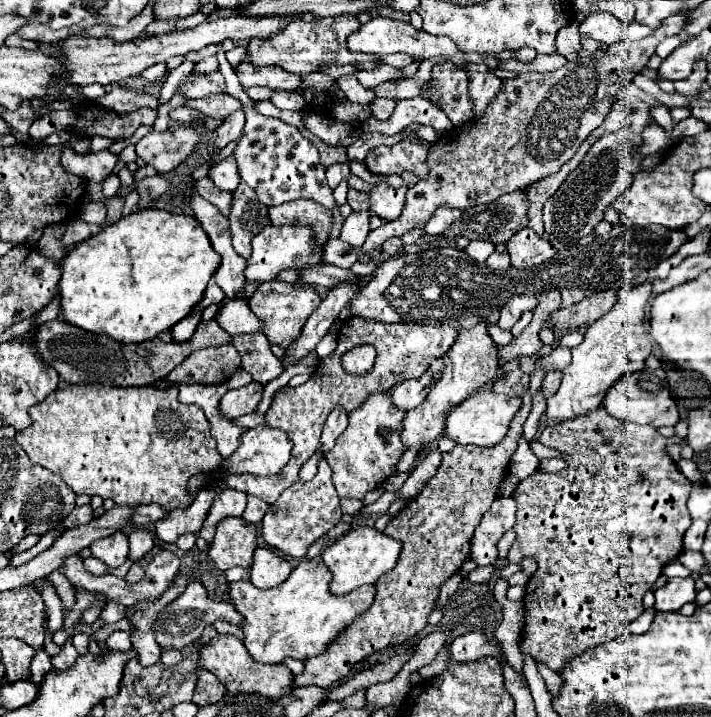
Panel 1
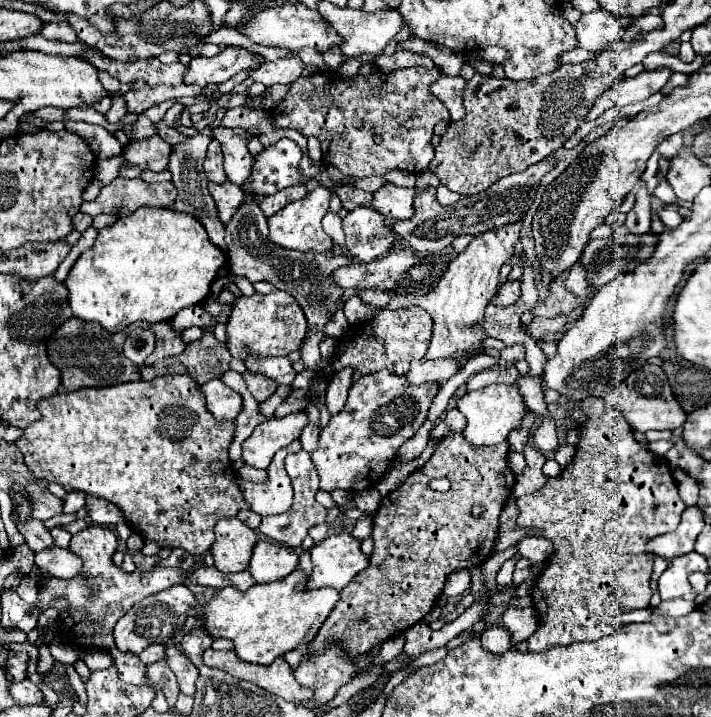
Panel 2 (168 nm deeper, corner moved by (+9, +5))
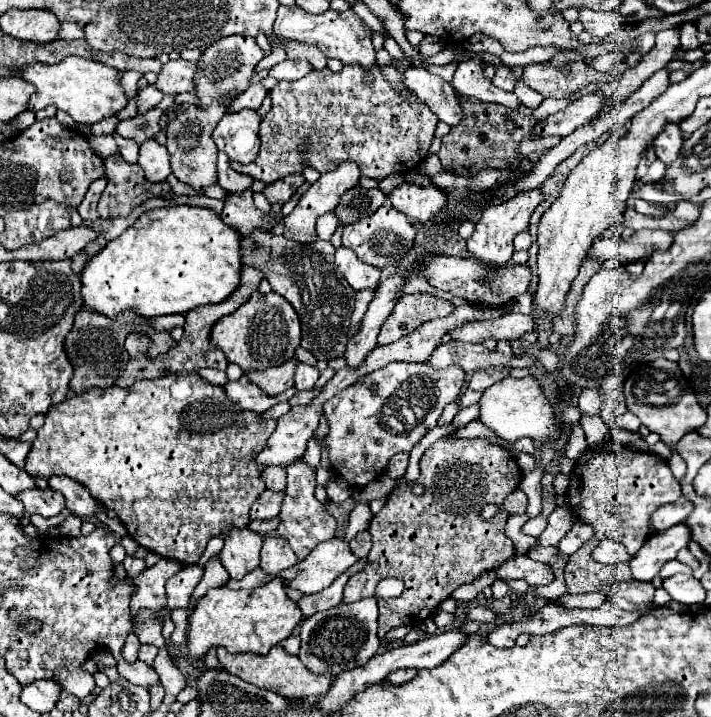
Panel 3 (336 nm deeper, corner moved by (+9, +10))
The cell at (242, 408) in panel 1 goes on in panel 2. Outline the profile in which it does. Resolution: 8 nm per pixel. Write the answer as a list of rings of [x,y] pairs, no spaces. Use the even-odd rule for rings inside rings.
[[[244,372],[244,380],[246,380],[246,386],[248,386],[248,390],[252,392],[252,396],[254,396],[256,402],[264,402],[264,400],[270,398],[270,396],[276,392],[276,388],[278,388],[278,384],[276,384],[274,380],[262,378],[260,374]]]

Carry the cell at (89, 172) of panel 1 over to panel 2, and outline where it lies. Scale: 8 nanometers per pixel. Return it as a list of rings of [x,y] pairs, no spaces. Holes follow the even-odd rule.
[[[158,134],[150,136],[150,138],[142,138],[136,142],[128,142],[122,148],[122,156],[140,166],[142,170],[154,170],[160,172],[164,168],[168,168],[168,160],[172,154],[172,146],[168,142],[164,142]]]

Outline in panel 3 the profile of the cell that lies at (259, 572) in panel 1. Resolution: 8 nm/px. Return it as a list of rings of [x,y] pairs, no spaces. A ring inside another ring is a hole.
[[[268,537],[268,539],[264,539],[260,567],[268,575],[278,575],[280,571],[292,567],[296,561],[298,559],[296,559],[294,551],[290,549],[290,545],[286,543],[286,539],[282,539],[282,537]]]

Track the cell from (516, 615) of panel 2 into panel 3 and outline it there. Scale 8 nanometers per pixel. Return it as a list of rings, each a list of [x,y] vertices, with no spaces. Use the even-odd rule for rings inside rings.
[[[576,521],[572,525],[572,529],[564,535],[564,539],[558,543],[558,551],[564,555],[572,555],[574,551],[578,551],[590,537],[594,535],[594,529],[588,523],[580,523]]]

